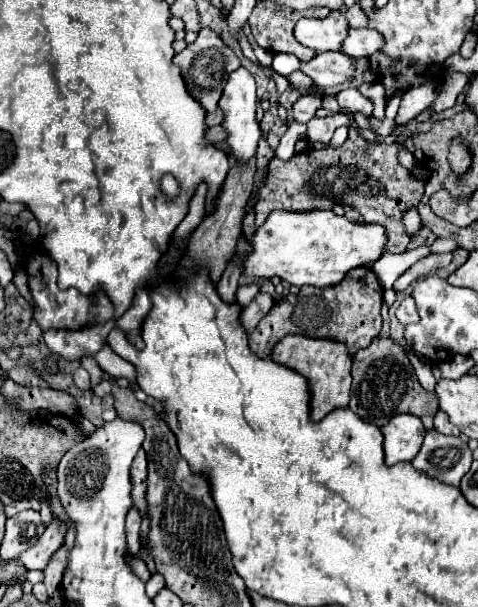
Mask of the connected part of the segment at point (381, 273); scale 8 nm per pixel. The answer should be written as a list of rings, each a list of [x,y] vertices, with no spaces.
[[[429,245],[417,247],[417,249],[413,249],[413,251],[405,251],[405,253],[401,253],[401,255],[385,253],[385,255],[373,265],[373,271],[375,271],[375,275],[379,277],[381,285],[383,285],[385,289],[391,289],[393,283],[397,281],[397,277],[399,277],[403,271],[407,271],[407,267],[409,267],[411,263],[415,263],[415,261],[427,257],[429,253],[431,253]]]

